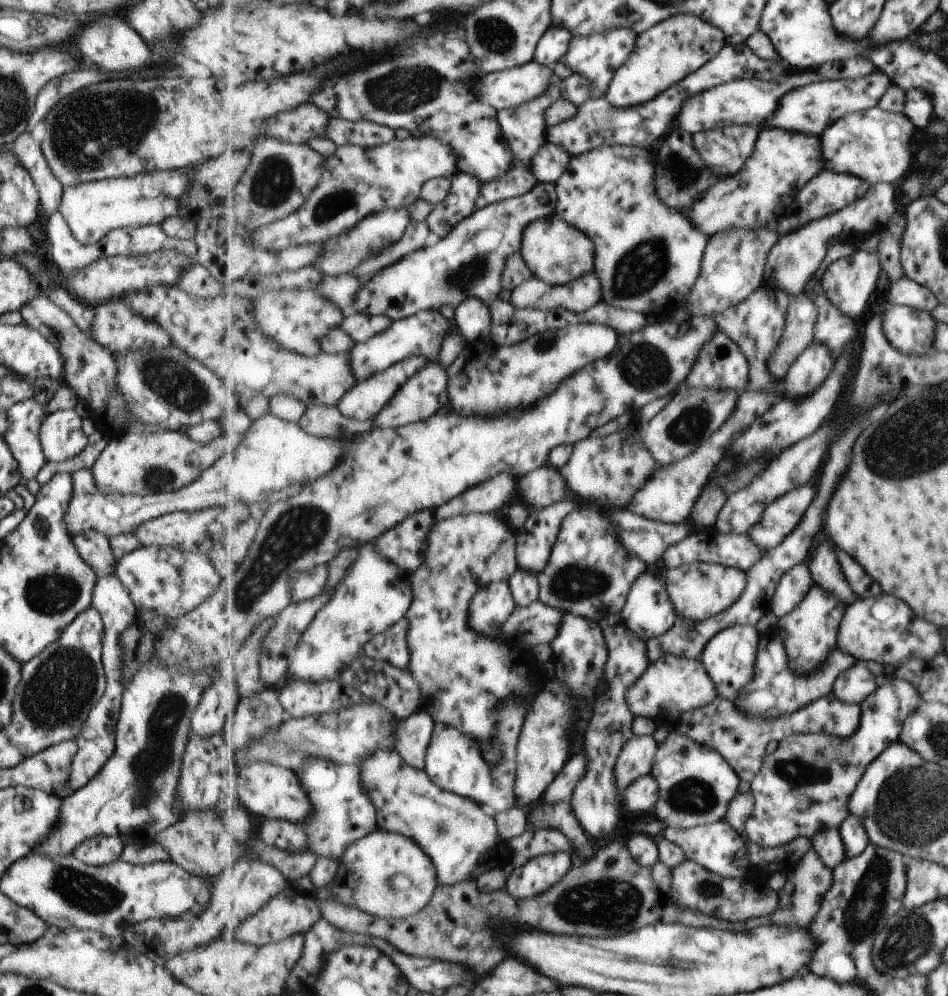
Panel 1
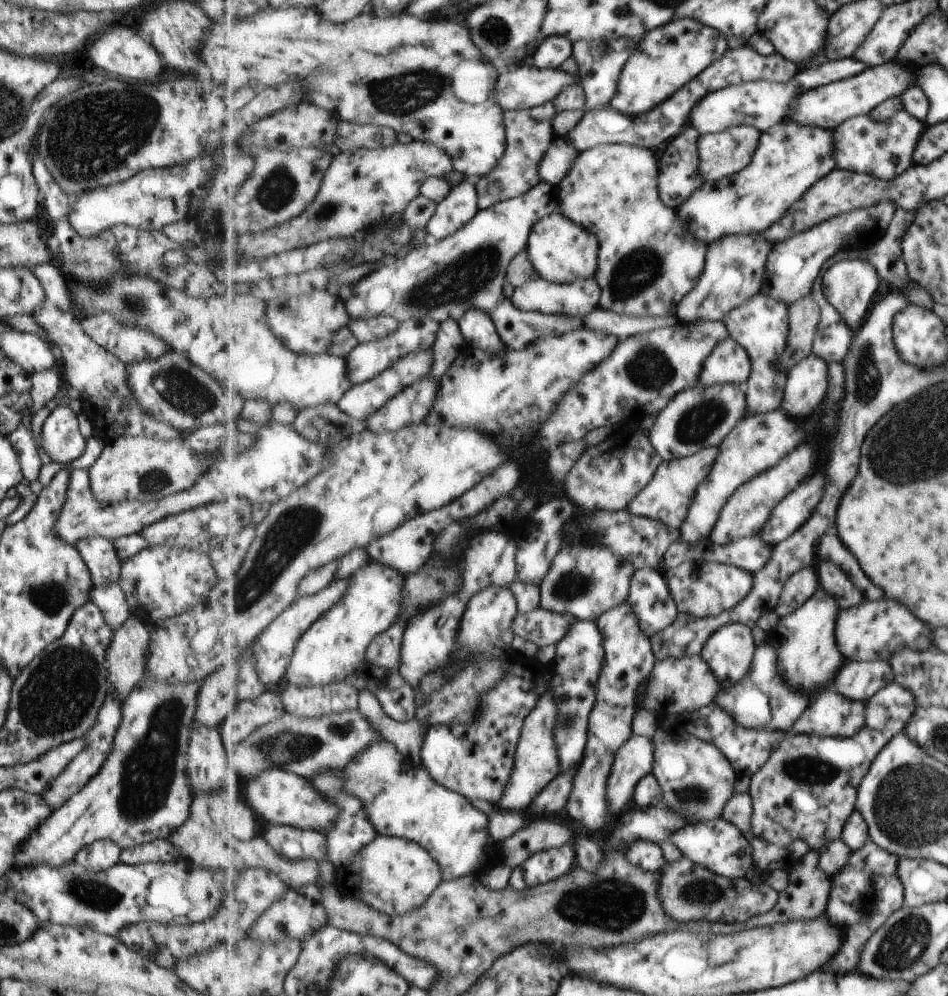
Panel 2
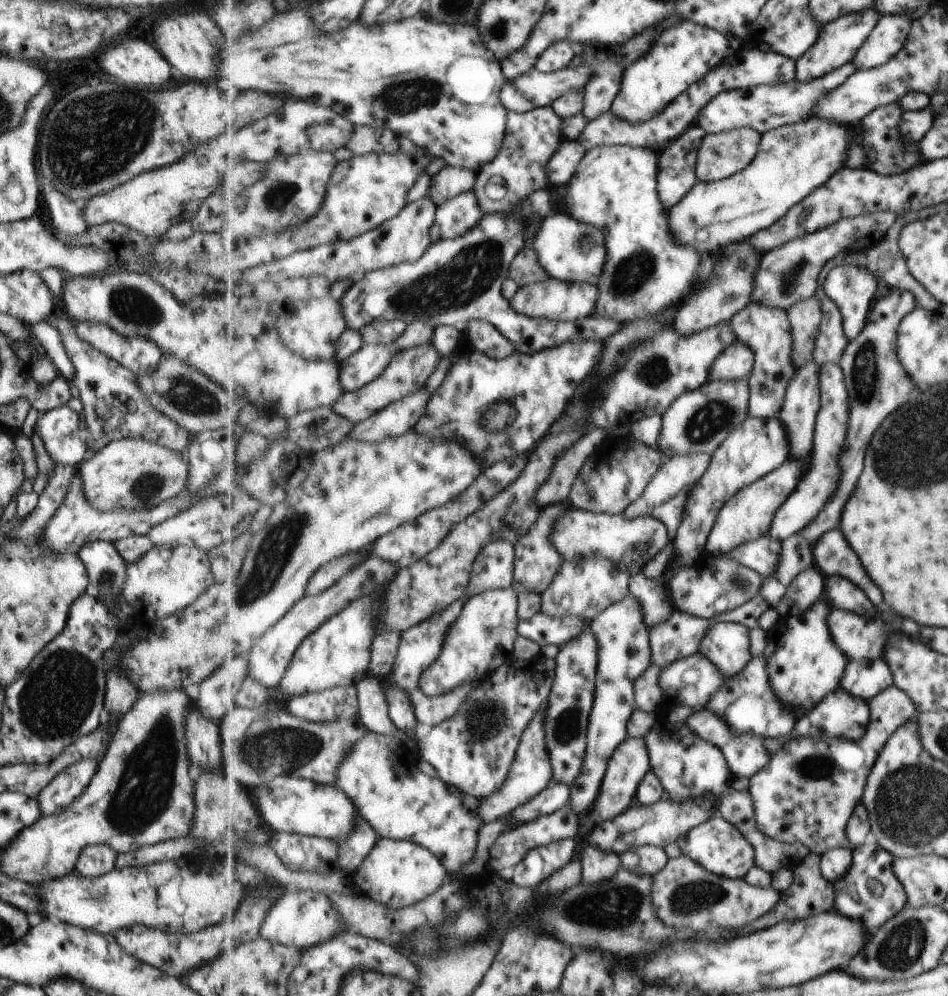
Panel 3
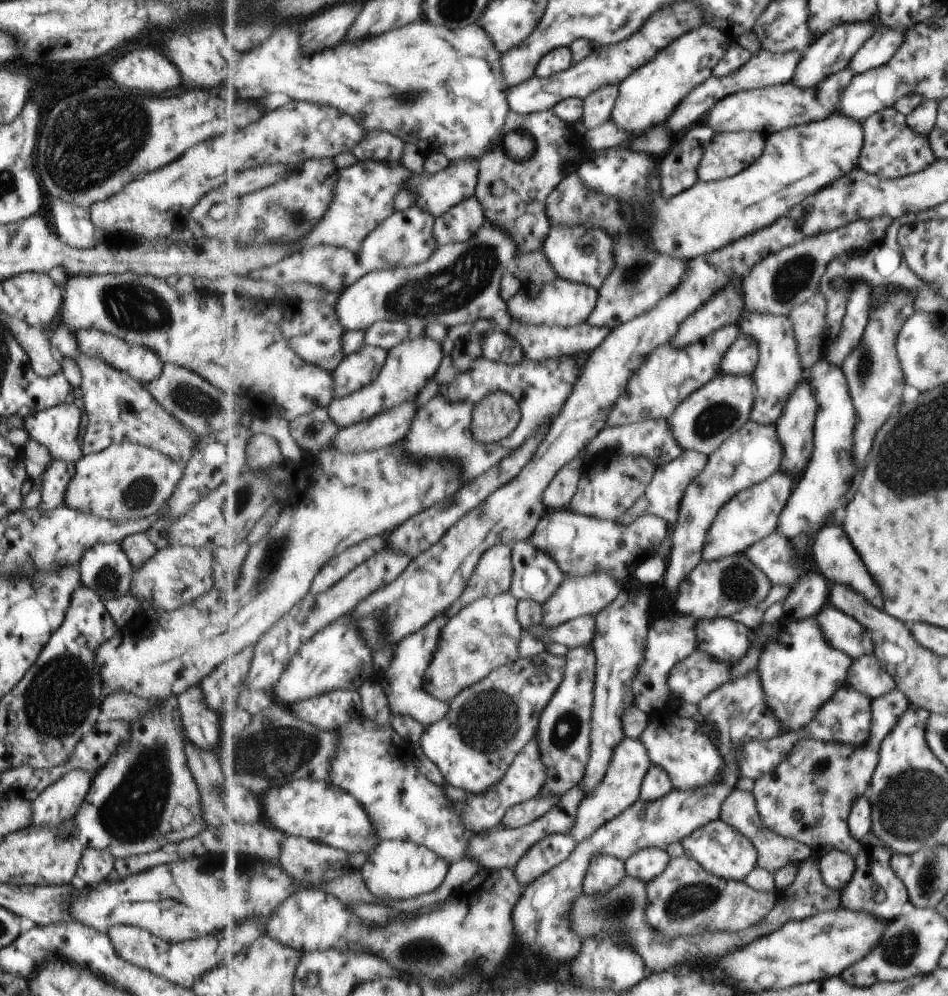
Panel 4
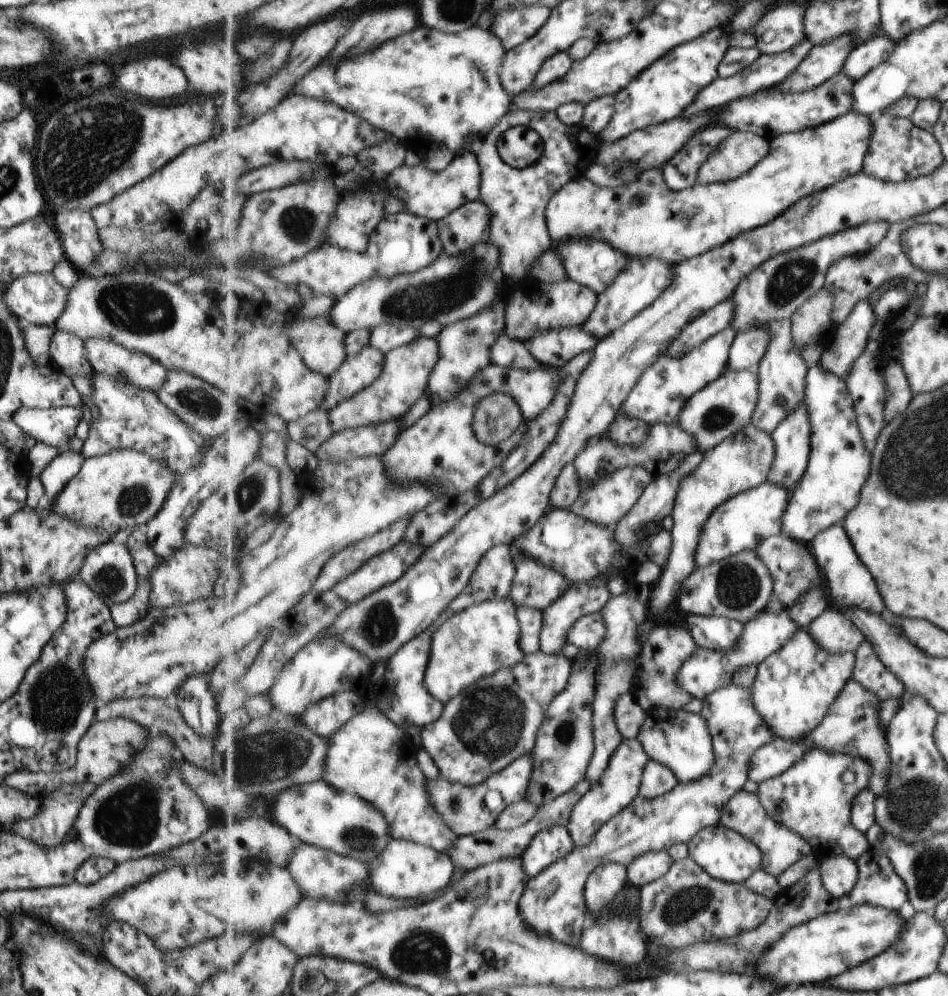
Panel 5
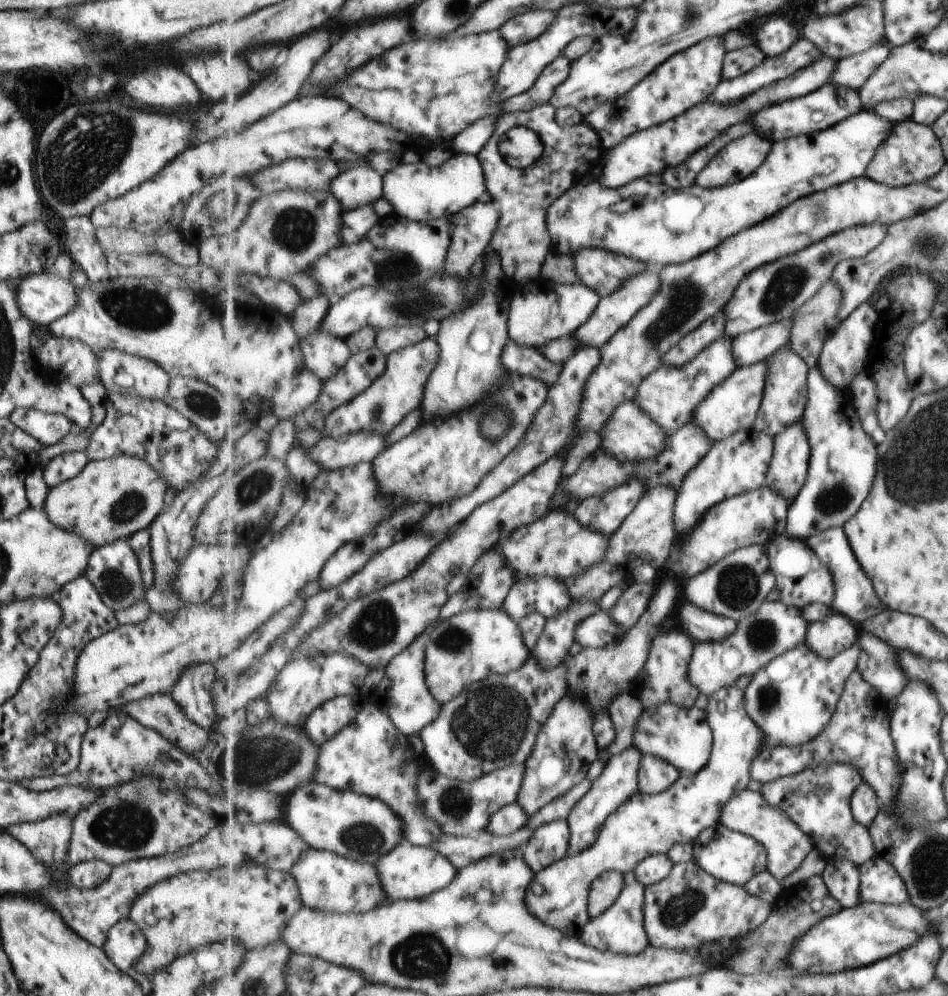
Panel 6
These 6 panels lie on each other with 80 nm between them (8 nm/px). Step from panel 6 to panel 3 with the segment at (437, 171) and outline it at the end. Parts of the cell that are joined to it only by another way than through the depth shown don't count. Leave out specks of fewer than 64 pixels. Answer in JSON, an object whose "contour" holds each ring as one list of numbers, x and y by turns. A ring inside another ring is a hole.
{"contour":[[446,165,436,175,432,176,430,191,427,191,429,198,433,200,447,201,467,190,474,190,478,178,478,173,465,168,455,168]]}

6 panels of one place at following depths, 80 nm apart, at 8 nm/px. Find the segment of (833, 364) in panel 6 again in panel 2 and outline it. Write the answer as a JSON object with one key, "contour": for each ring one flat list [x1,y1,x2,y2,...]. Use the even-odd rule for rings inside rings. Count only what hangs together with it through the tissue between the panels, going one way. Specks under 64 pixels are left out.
{"contour":[[851,259,831,266,823,278,823,288,829,303,844,317,852,330,860,330,873,309,873,296,883,279,868,259]]}

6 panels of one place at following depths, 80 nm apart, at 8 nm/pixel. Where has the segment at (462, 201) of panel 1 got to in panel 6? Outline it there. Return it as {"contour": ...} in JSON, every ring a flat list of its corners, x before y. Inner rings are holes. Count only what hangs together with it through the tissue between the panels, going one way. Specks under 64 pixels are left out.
{"contour":[[484,199,468,208,463,208,449,220,452,220,452,245,448,251,448,259,445,264,445,272,451,276,459,276,461,280,467,280,471,272,489,250,489,244,493,241,493,236,499,228,499,210,495,204]]}

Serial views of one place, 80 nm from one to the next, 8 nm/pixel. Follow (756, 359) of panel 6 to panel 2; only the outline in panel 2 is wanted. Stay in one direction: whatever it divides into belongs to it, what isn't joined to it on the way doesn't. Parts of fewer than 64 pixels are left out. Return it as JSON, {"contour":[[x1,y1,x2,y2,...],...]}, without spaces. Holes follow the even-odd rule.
{"contour":[[730,337,728,340,723,340,705,362,699,384,703,386,741,384,744,386,751,374,752,362,747,350]]}

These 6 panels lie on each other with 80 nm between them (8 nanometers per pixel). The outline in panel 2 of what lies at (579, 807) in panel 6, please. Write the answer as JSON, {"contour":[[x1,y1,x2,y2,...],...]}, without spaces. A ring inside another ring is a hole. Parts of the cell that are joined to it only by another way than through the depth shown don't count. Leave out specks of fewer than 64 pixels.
{"contour":[[644,735,631,736,617,752,607,782,609,812,616,818,633,807,637,784,653,773,655,759,656,745]]}

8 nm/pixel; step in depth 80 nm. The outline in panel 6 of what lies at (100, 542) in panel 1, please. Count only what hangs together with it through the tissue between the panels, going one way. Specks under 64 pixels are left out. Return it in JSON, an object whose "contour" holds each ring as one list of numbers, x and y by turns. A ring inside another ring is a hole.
{"contour":[[120,538,111,544,93,549,86,559,87,568,82,572,89,582,96,588,100,599,113,611,129,608,137,601,141,601,144,592,144,584,140,578,141,573,136,557,126,539]]}

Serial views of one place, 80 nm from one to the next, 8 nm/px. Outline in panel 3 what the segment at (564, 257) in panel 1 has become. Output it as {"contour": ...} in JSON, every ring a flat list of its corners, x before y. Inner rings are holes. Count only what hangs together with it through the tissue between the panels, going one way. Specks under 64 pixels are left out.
{"contour":[[555,212,549,214,541,222,541,228,531,245,539,256,539,264,547,270,550,278,567,283,598,285,605,262,607,262,605,236,601,228,585,224,583,221,579,222,563,212]]}

